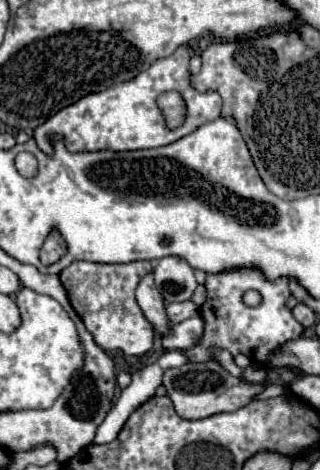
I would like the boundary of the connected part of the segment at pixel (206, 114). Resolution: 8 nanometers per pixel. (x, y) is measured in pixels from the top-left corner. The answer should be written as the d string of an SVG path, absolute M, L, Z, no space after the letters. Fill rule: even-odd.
M185 46L177 48L173 56L155 60L145 72L137 74L133 80L125 84L115 84L109 90L93 92L93 96L83 96L73 102L69 108L63 108L55 116L51 116L45 124L37 126L33 138L37 146L45 154L53 154L53 136L61 136L69 152L85 152L85 150L141 150L141 148L159 148L179 138L191 134L199 126L221 116L221 96L217 92L197 92L189 82L189 50ZM169 90L179 90L185 100L187 116L179 128L167 128L165 116L157 106L157 96Z

